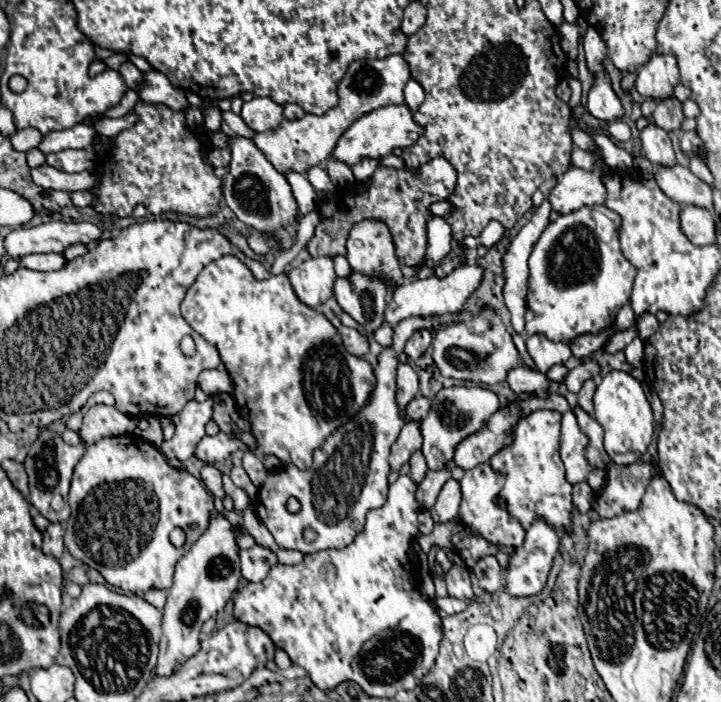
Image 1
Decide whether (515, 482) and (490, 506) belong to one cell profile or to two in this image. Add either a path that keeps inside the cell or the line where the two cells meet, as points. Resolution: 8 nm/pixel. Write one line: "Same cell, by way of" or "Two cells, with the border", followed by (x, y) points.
Two cells, with the border (490, 462), (490, 465), (496, 471), (505, 475), (505, 483), (499, 494), (499, 500), (505, 503), (508, 511), (520, 521), (525, 530)

